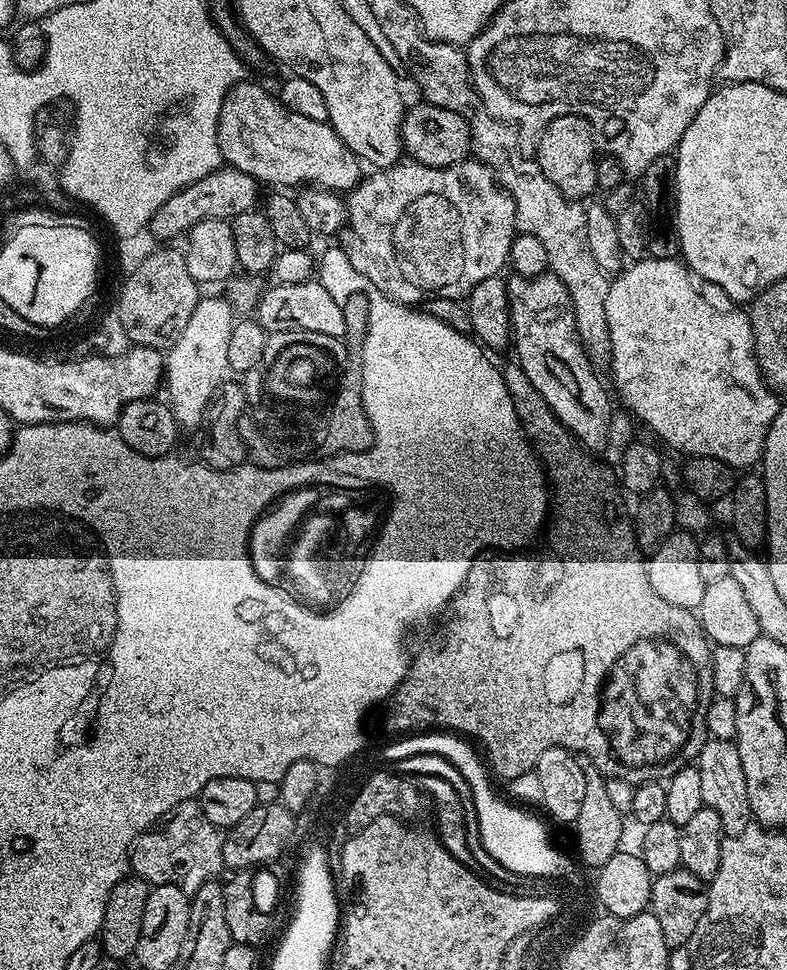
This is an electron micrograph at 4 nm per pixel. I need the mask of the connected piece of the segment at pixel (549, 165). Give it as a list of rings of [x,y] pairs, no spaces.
[[[563,116],[562,118],[554,118],[554,122],[550,122],[546,126],[544,132],[539,133],[536,144],[536,152],[534,158],[538,162],[538,166],[542,170],[542,174],[546,174],[546,178],[550,178],[550,182],[554,182],[554,186],[558,186],[558,190],[562,190],[562,194],[567,200],[583,201],[583,196],[588,196],[592,191],[597,191],[596,184],[596,164],[598,161],[598,140],[594,135],[594,126],[584,116]]]

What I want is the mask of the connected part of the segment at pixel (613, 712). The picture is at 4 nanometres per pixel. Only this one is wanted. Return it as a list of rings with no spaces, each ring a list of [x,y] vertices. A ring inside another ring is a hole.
[[[657,634],[642,637],[635,636],[632,644],[623,648],[616,655],[616,659],[612,660],[608,668],[605,668],[604,676],[601,676],[600,685],[596,689],[596,731],[600,732],[602,738],[606,738],[610,742],[609,746],[607,746],[608,761],[610,761],[611,765],[617,767],[618,775],[624,780],[636,781],[639,784],[645,784],[648,780],[661,781],[664,774],[677,772],[686,766],[686,761],[689,759],[690,741],[694,730],[699,728],[701,720],[706,716],[707,711],[710,710],[716,691],[716,687],[712,681],[706,679],[705,671],[703,674],[699,662],[702,662],[699,655],[680,647],[680,644],[677,644],[676,640],[672,640],[669,634]]]

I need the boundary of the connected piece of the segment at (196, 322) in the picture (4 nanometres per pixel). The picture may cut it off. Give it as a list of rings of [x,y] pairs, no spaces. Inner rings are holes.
[[[205,295],[194,306],[190,322],[182,329],[182,334],[167,349],[163,383],[168,384],[167,403],[170,405],[177,429],[196,428],[205,423],[208,405],[212,397],[225,383],[229,375],[228,349],[230,330],[234,323],[234,309],[223,295]]]

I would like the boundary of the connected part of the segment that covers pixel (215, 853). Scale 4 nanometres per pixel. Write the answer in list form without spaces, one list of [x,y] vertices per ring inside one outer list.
[[[196,800],[175,804],[174,810],[163,813],[132,843],[131,871],[152,886],[169,884],[189,894],[197,892],[206,882],[217,879],[221,875],[219,872],[225,871],[222,856],[224,838],[225,833],[206,818]]]

